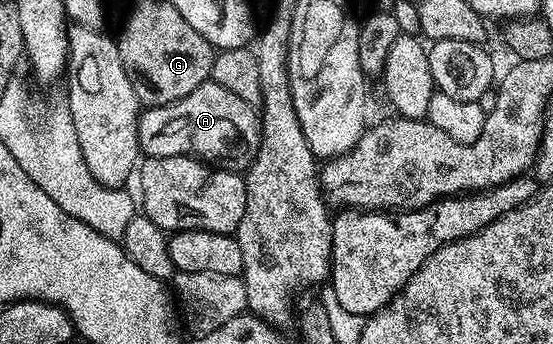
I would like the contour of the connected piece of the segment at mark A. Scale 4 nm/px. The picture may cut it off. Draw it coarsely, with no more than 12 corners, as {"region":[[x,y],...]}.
{"region":[[213,79],[138,119],[146,157],[249,170],[262,118]]}

